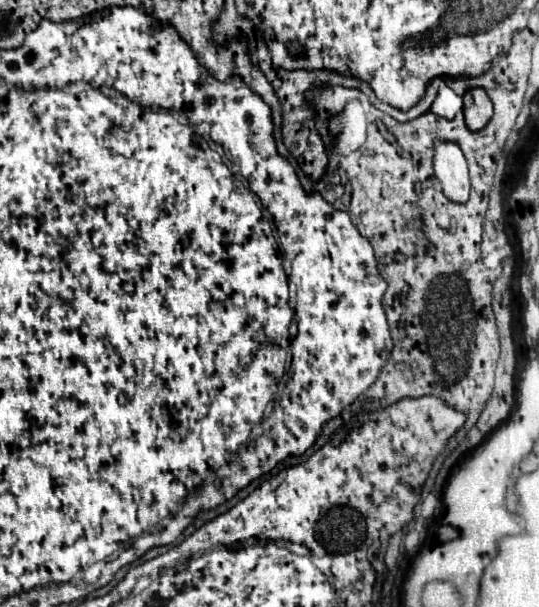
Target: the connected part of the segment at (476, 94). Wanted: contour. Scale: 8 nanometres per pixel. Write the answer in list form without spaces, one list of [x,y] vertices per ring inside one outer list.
[[[469,88],[463,94],[463,112],[465,122],[471,130],[481,130],[493,116],[493,104],[483,88]]]

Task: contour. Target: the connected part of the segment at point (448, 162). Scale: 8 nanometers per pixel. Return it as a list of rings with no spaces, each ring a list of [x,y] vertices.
[[[435,142],[433,156],[435,176],[443,186],[443,194],[453,202],[467,202],[469,198],[469,170],[461,148],[455,142]]]

